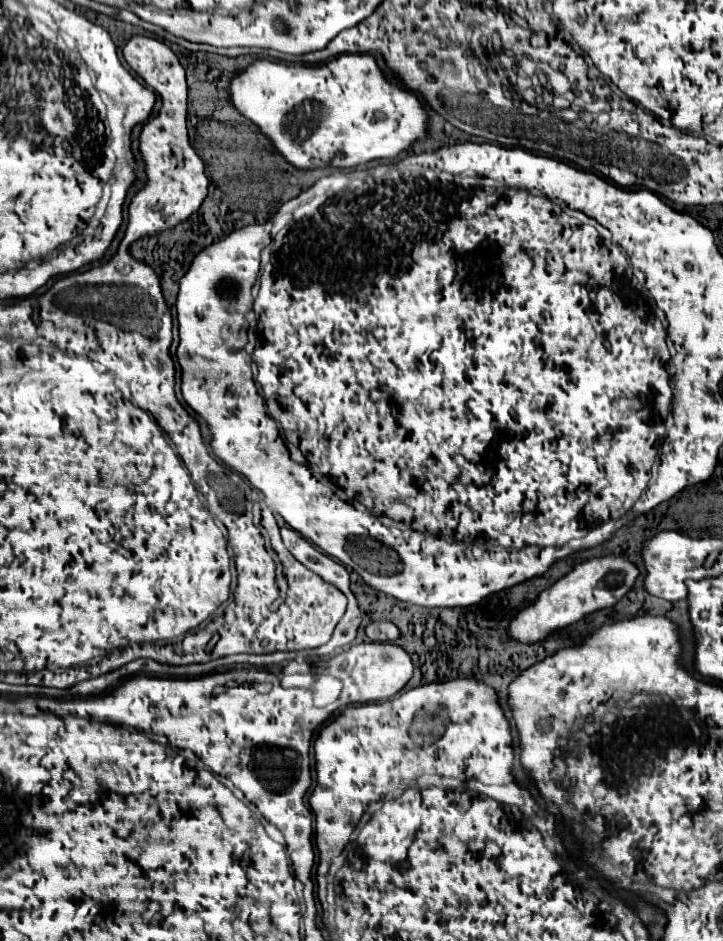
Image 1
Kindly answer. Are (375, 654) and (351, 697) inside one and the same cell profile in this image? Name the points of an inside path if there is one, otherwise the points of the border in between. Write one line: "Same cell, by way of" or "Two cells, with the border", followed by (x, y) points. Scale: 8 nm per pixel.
Same cell, by way of (373, 671), (358, 698)

